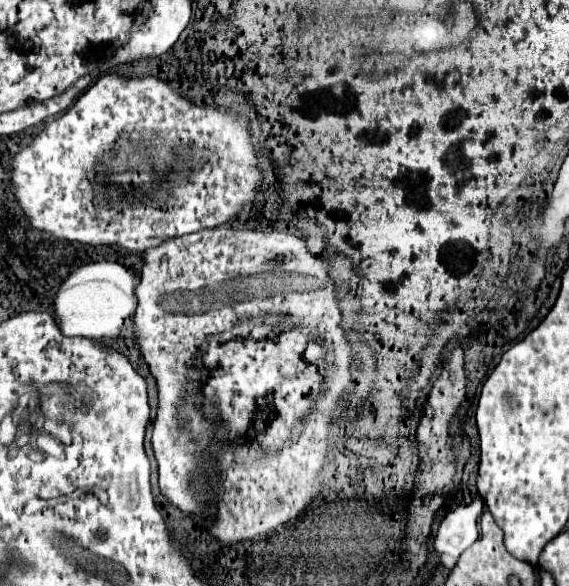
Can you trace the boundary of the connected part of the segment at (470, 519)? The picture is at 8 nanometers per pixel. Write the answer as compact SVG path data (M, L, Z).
M473 500L470 504L458 505L454 507L440 523L438 533L434 537L434 551L444 555L444 553L454 553L456 557L478 539L478 521L482 513L483 501Z

